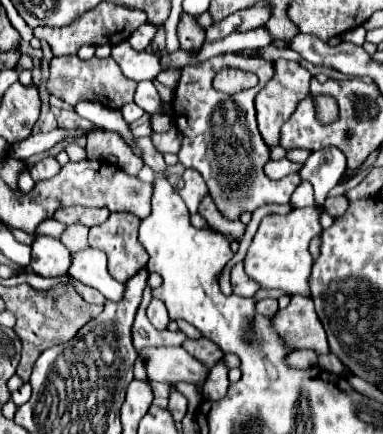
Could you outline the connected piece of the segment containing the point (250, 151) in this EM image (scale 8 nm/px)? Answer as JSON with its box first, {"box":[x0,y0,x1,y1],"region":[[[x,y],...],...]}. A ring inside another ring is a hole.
{"box":[173,53,301,219],"region":[[[233,53],[217,55],[197,67],[183,67],[175,87],[173,119],[175,127],[183,135],[177,157],[185,167],[197,169],[203,175],[211,199],[229,219],[239,219],[243,211],[255,211],[263,203],[289,203],[295,187],[301,183],[299,175],[287,175],[279,181],[271,181],[263,173],[263,165],[269,161],[269,147],[263,143],[257,131],[253,101],[269,77],[273,77],[273,63]],[[221,67],[239,67],[243,71],[251,71],[259,77],[259,83],[253,89],[241,91],[237,95],[215,91],[211,81]]]}

